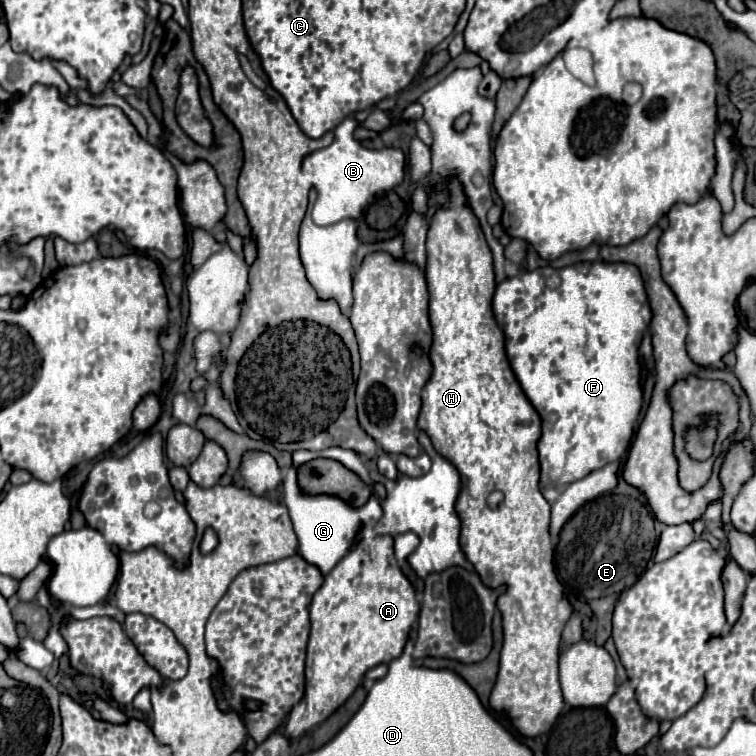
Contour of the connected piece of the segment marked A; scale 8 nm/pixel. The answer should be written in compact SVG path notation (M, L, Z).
M391 536L365 537L361 542L345 554L337 566L325 576L321 588L313 594L311 606L311 636L307 646L307 664L305 664L305 696L291 710L287 722L287 734L297 738L315 724L327 720L361 684L365 672L377 664L389 664L397 656L401 656L411 628L419 618L419 602L415 598L415 590L411 582L403 576L397 560L393 556L393 538Z

